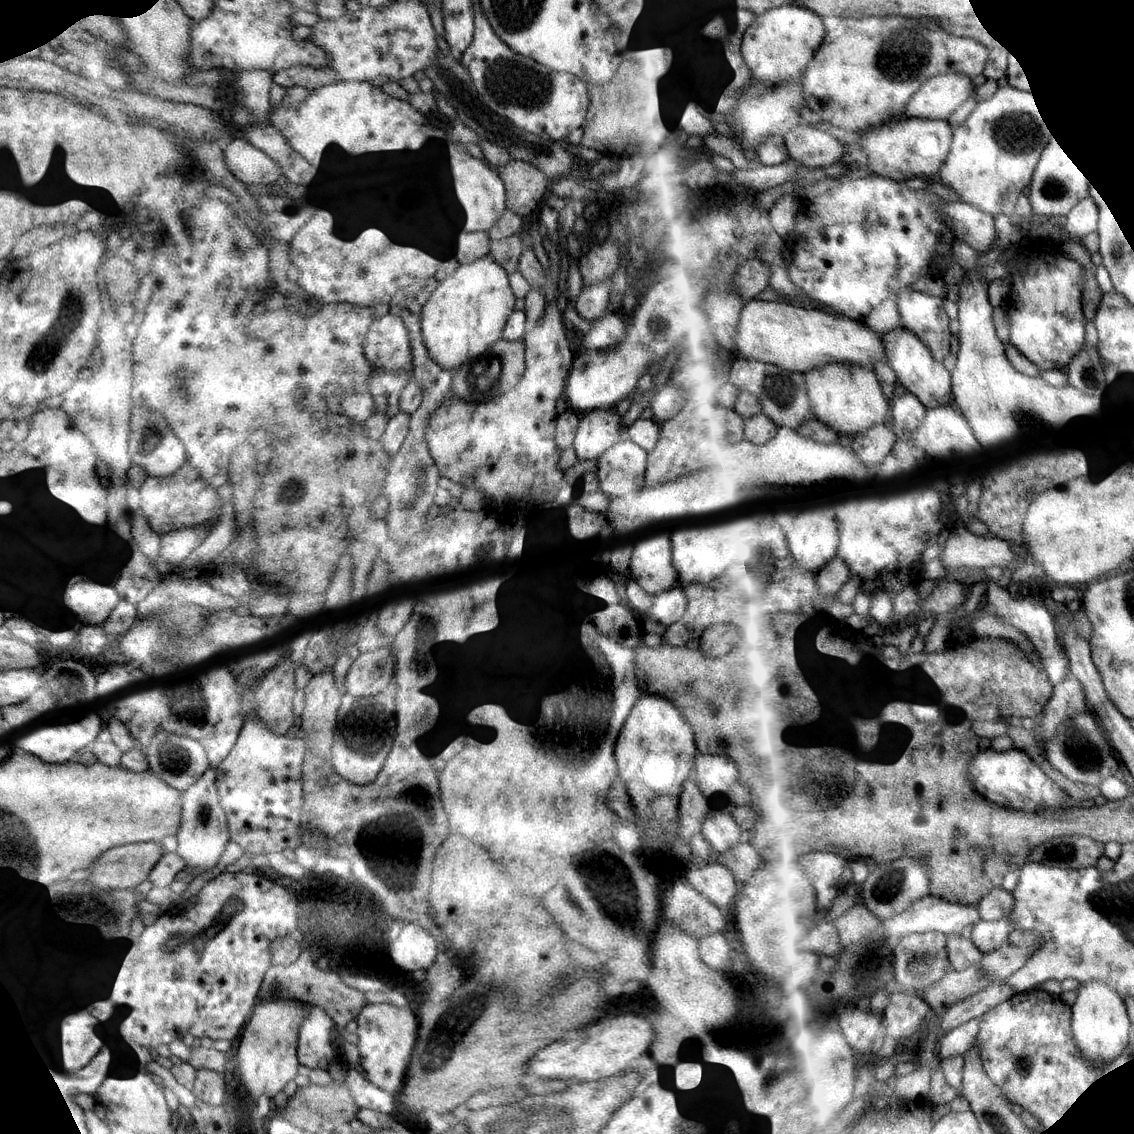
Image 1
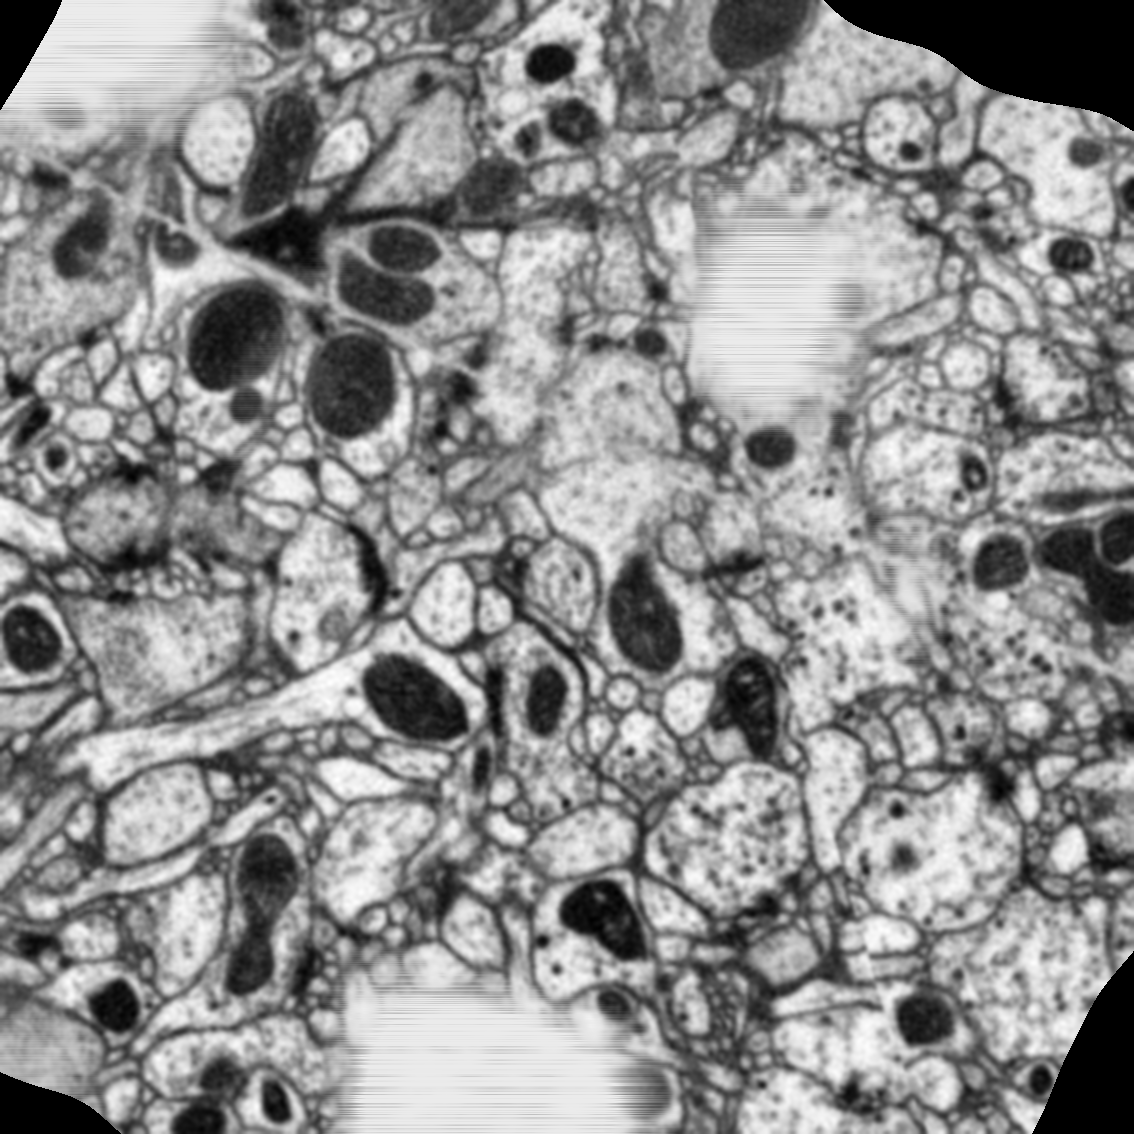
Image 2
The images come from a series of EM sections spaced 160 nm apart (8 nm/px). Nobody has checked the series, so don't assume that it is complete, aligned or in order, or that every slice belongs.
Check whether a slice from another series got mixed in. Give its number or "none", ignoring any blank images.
none

